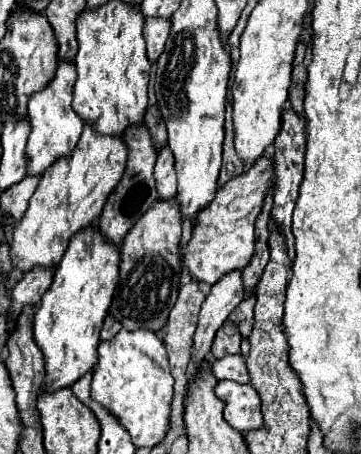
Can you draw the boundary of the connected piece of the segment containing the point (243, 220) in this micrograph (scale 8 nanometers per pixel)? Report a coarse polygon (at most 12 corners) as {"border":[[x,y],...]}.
{"border":[[261,157],[197,215],[183,265],[213,285],[255,251],[275,181]]}

